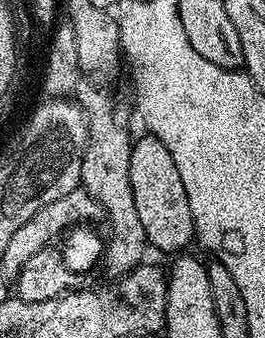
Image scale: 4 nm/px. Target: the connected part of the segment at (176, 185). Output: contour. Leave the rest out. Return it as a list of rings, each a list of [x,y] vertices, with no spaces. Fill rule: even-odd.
[[[150,132],[144,133],[144,138],[134,139],[129,156],[129,184],[133,184],[133,204],[137,204],[137,216],[141,220],[141,228],[145,228],[148,247],[164,250],[174,255],[183,252],[195,238],[193,212],[189,208],[189,196],[185,196],[185,184],[181,184],[181,172],[177,172],[177,164],[173,164],[173,156],[169,156],[169,148],[161,144]]]

